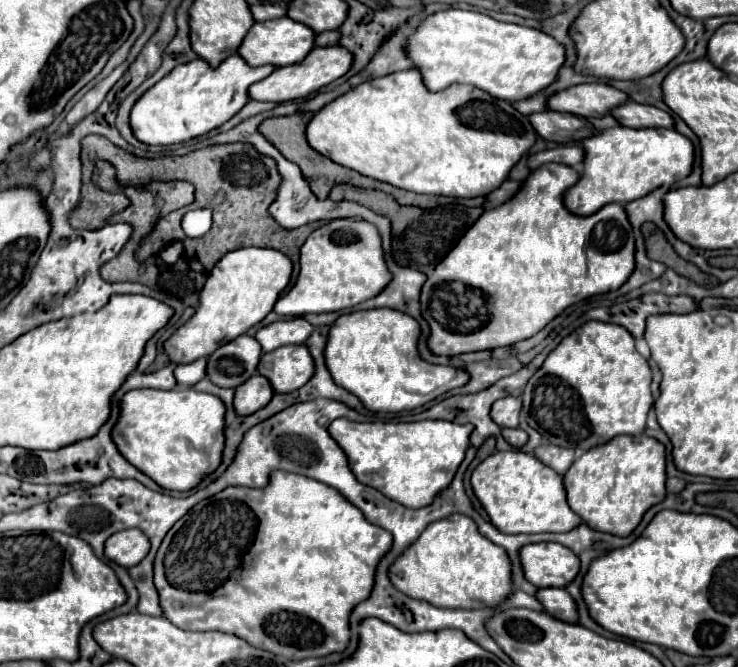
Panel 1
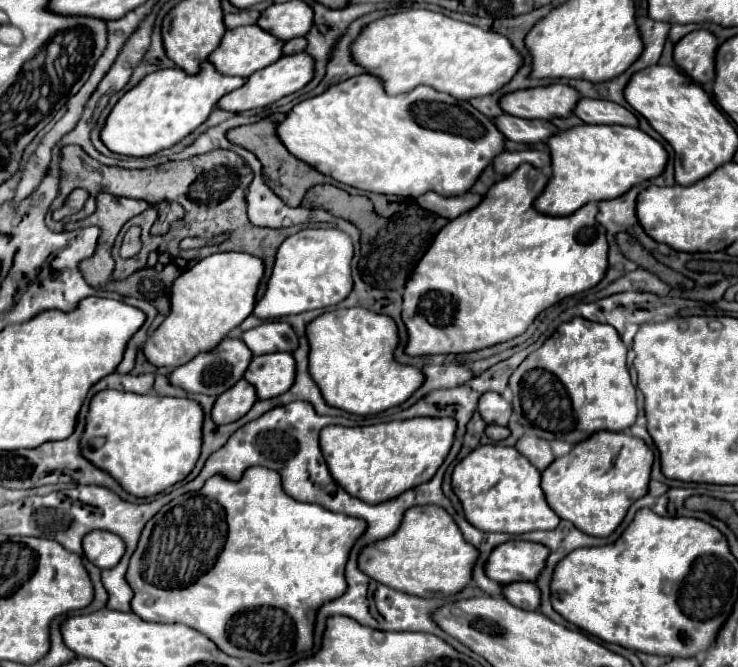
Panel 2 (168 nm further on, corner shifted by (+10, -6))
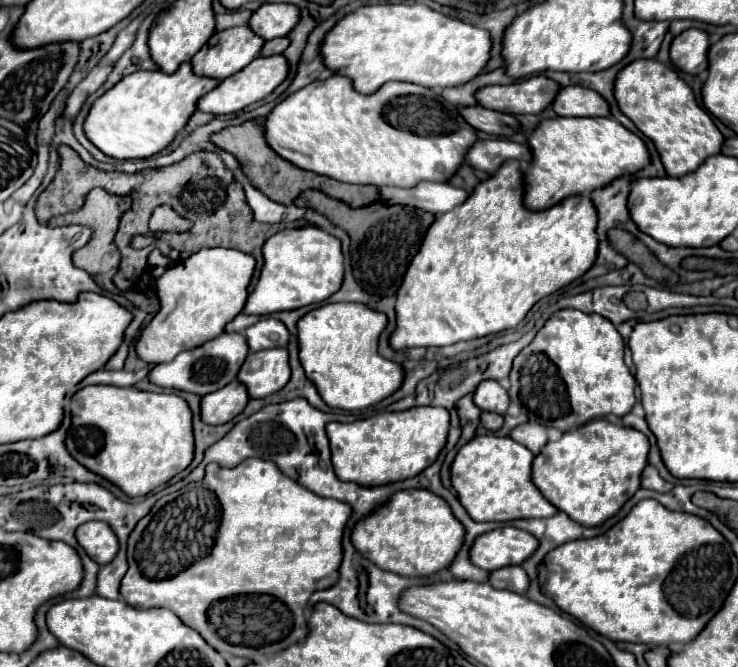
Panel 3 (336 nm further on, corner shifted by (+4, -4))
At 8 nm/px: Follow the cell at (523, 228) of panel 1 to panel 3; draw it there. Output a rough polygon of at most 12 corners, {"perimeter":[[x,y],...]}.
{"perimeter":[[519,161],[435,219],[395,351],[513,329],[595,265],[587,193],[523,205]]}

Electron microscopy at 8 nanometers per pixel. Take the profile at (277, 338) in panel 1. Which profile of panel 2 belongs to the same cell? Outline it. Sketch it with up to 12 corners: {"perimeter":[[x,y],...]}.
{"perimeter":[[269,321],[241,337],[253,355],[297,349],[285,321]]}

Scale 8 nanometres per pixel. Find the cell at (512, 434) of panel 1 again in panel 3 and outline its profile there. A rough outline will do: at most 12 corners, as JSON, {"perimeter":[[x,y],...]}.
{"perimeter":[[481,413],[481,425],[499,431],[503,417],[497,413]]}

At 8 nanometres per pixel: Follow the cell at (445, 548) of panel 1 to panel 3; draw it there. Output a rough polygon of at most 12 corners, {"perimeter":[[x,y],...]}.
{"perimeter":[[425,489],[359,521],[355,549],[383,571],[449,569],[463,525]]}

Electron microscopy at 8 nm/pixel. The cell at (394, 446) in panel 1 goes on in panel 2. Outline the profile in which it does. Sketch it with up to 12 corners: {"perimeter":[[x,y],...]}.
{"perimeter":[[449,417],[325,427],[331,477],[377,503],[429,481]]}

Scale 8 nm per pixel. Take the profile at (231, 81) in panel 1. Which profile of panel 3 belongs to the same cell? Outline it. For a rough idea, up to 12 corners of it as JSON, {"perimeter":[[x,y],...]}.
{"perimeter":[[137,71],[99,97],[87,137],[109,157],[163,151],[219,85]]}

